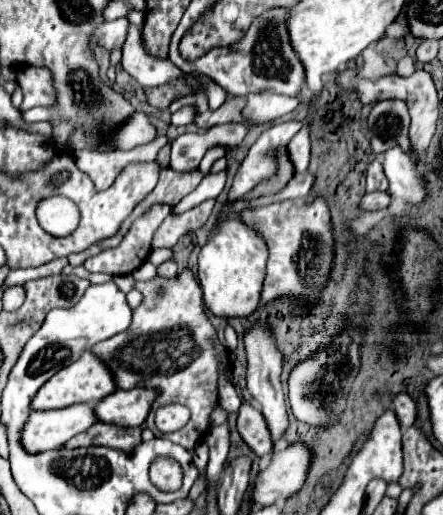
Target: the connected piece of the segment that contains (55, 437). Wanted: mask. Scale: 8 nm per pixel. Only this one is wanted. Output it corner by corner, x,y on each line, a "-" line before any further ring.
75,404
59,410
37,410
29,416
21,444
27,452
43,452
63,446
69,438
85,432
97,422
97,414
91,404

